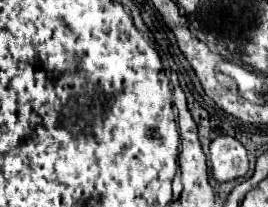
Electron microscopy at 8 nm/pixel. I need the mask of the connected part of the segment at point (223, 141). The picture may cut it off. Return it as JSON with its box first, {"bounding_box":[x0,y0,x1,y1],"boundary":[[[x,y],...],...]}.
{"bounding_box":[210,136,248,182],"boundary":[[[218,136],[210,144],[210,162],[216,182],[230,182],[248,174],[246,148],[232,136]]]}

